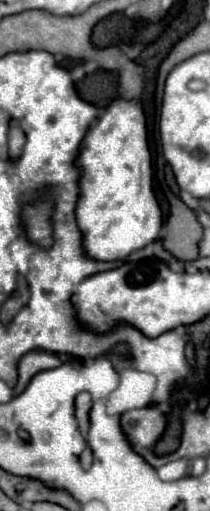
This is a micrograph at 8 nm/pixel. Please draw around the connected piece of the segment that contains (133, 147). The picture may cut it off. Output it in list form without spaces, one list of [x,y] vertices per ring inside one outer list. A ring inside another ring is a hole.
[[[115,100],[85,134],[75,164],[81,170],[75,218],[87,258],[123,260],[133,250],[157,240],[163,218],[151,186],[151,154],[139,100]]]

